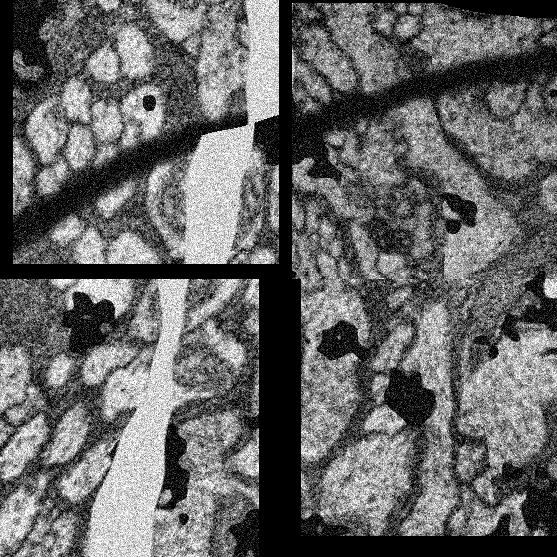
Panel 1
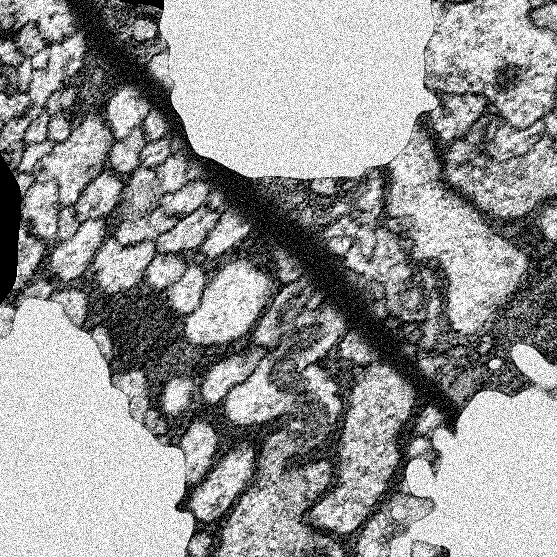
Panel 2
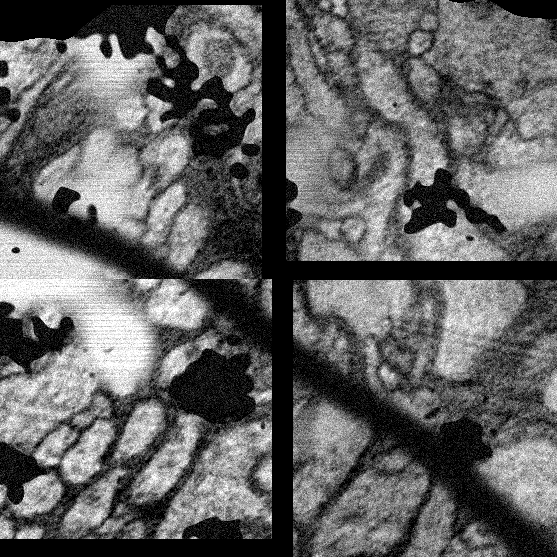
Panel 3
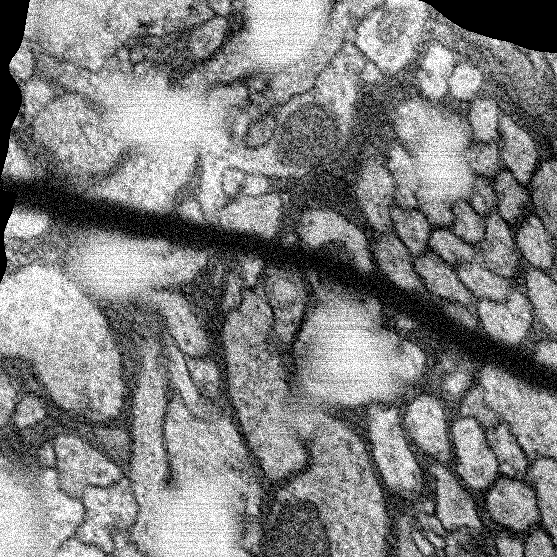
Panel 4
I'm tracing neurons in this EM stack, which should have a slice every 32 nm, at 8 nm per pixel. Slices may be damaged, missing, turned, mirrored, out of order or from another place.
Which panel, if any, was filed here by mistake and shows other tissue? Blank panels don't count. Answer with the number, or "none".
none

